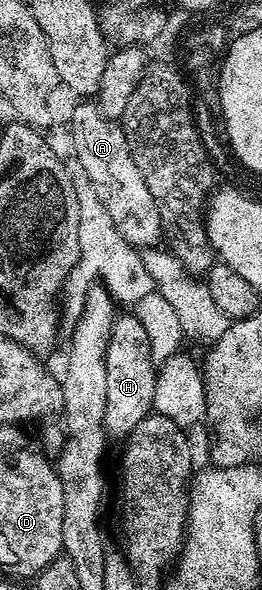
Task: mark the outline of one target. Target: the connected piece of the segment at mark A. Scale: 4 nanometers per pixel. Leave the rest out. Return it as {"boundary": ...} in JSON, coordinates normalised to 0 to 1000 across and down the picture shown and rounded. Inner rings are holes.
{"boundary":[[[351,173],[294,175],[275,183],[267,198],[275,198],[275,251],[290,256],[279,258],[282,268],[313,278],[317,288],[328,288],[328,295],[340,297],[344,308],[393,334],[401,347],[416,353],[435,383],[447,385],[450,397],[508,422],[546,424],[599,419],[626,398],[618,376],[603,369],[603,349],[588,349],[588,334],[573,331],[573,322],[557,317],[557,307],[542,302],[538,290],[511,281],[496,247],[481,244],[469,208],[458,203],[408,203],[382,192],[378,181]]]}

